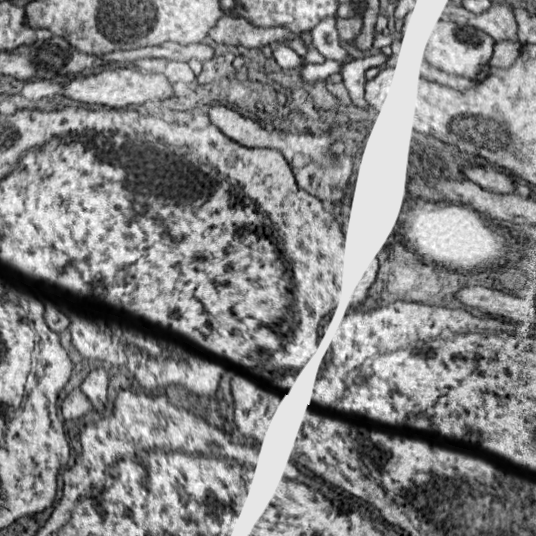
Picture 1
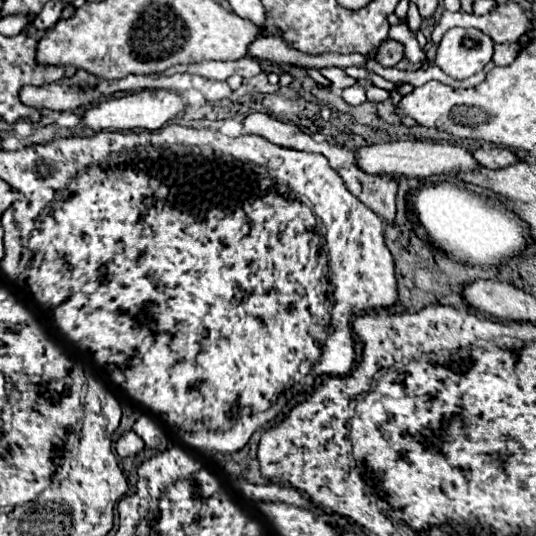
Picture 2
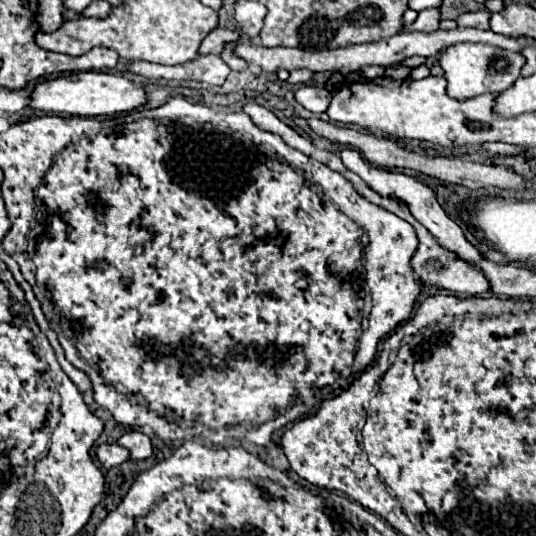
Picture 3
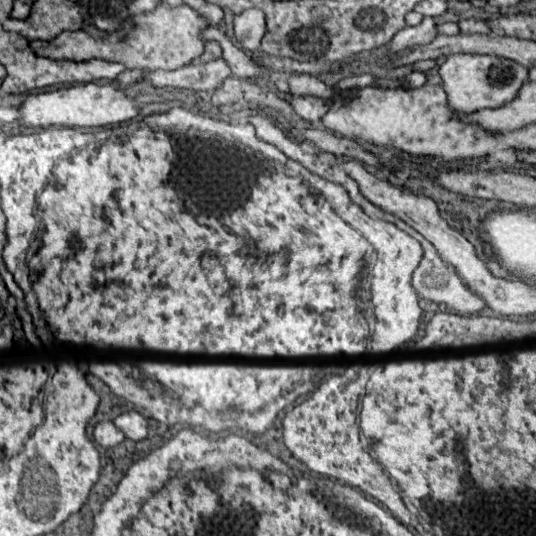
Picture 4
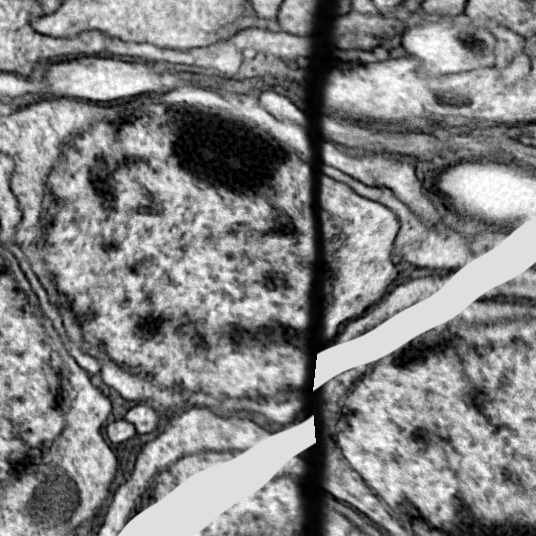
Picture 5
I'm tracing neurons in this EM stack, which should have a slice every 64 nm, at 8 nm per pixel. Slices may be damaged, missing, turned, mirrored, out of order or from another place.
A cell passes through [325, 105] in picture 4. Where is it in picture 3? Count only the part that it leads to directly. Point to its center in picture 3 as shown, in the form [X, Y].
[317, 99]

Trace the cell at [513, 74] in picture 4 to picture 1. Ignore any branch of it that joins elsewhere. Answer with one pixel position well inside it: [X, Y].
[457, 49]

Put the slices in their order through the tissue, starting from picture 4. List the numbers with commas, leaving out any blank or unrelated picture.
4, 3, 5, 2, 1

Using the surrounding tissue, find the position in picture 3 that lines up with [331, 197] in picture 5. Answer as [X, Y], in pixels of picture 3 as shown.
[347, 201]

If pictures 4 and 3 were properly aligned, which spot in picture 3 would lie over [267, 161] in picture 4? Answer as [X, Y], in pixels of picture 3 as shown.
[266, 149]

